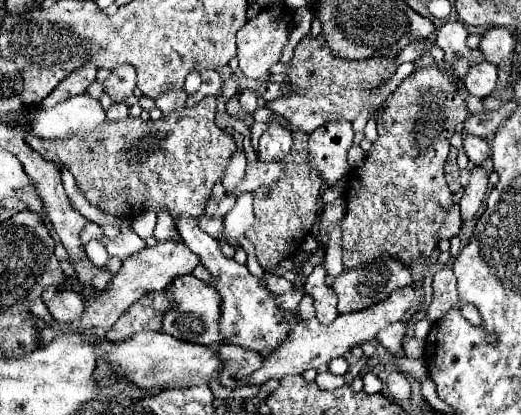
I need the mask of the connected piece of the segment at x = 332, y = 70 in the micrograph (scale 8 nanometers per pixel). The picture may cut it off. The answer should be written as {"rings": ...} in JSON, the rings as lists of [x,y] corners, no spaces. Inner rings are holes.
{"rings":[[[305,37],[299,41],[299,45],[295,47],[295,53],[293,53],[293,59],[287,63],[287,77],[289,77],[289,87],[291,91],[287,91],[285,95],[273,99],[267,103],[267,107],[277,113],[277,115],[283,115],[293,129],[299,129],[303,133],[313,133],[319,125],[327,123],[327,121],[335,121],[335,119],[347,119],[347,121],[353,121],[359,111],[367,105],[369,101],[369,95],[371,91],[361,91],[361,83],[365,81],[373,81],[377,85],[385,83],[393,73],[395,73],[397,65],[395,65],[395,59],[387,61],[387,59],[367,59],[367,61],[351,61],[351,59],[339,59],[339,57],[333,57],[327,49],[327,41],[319,37]]]}

